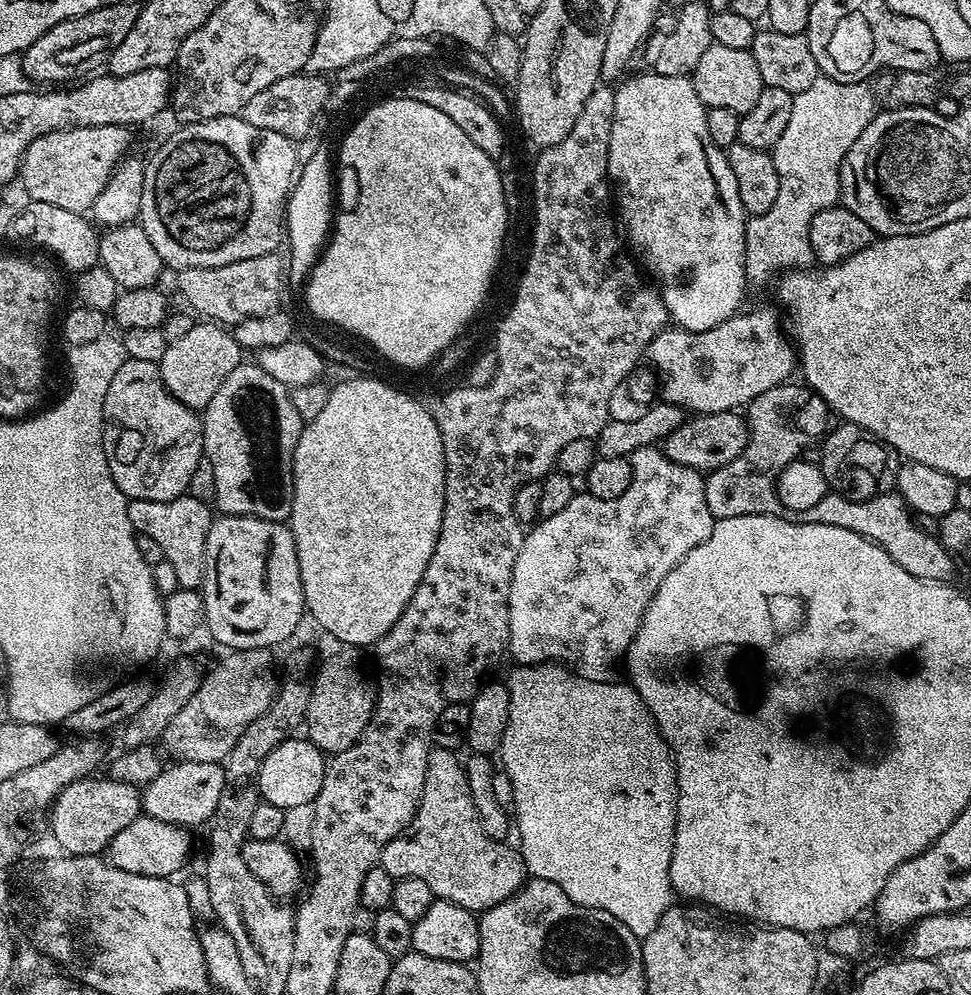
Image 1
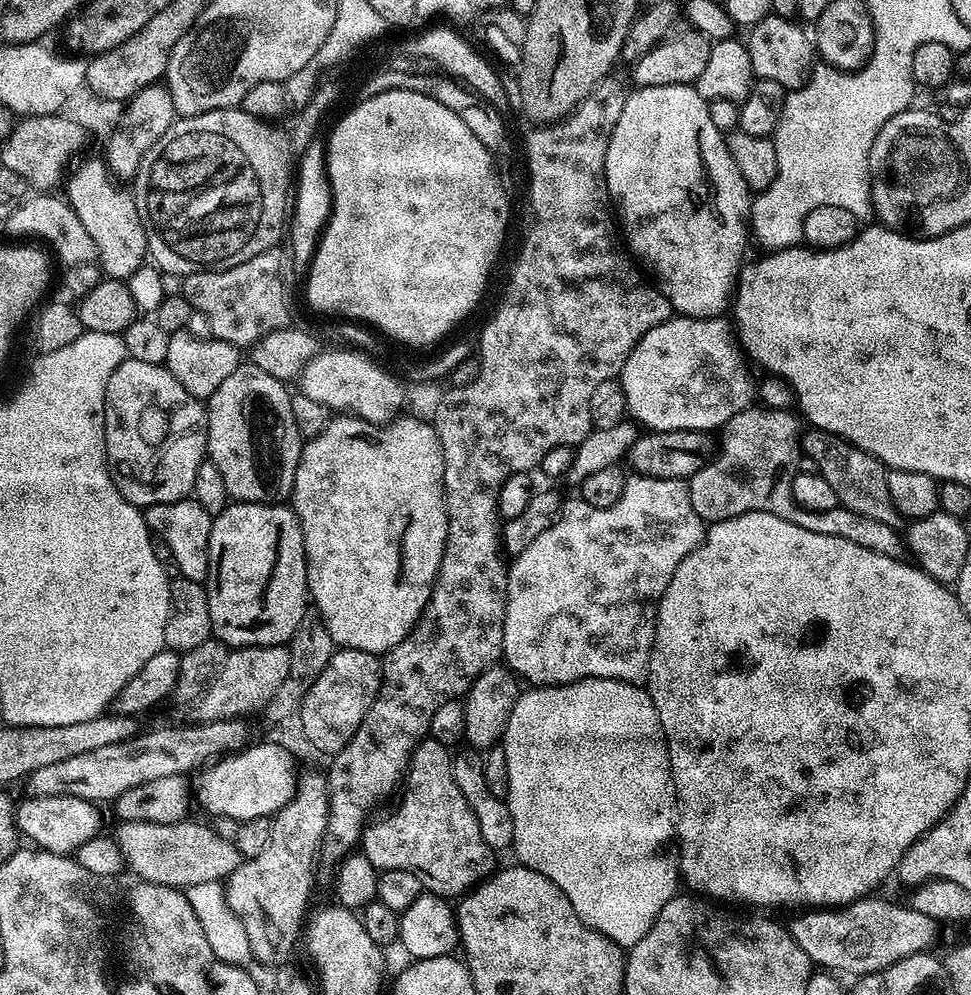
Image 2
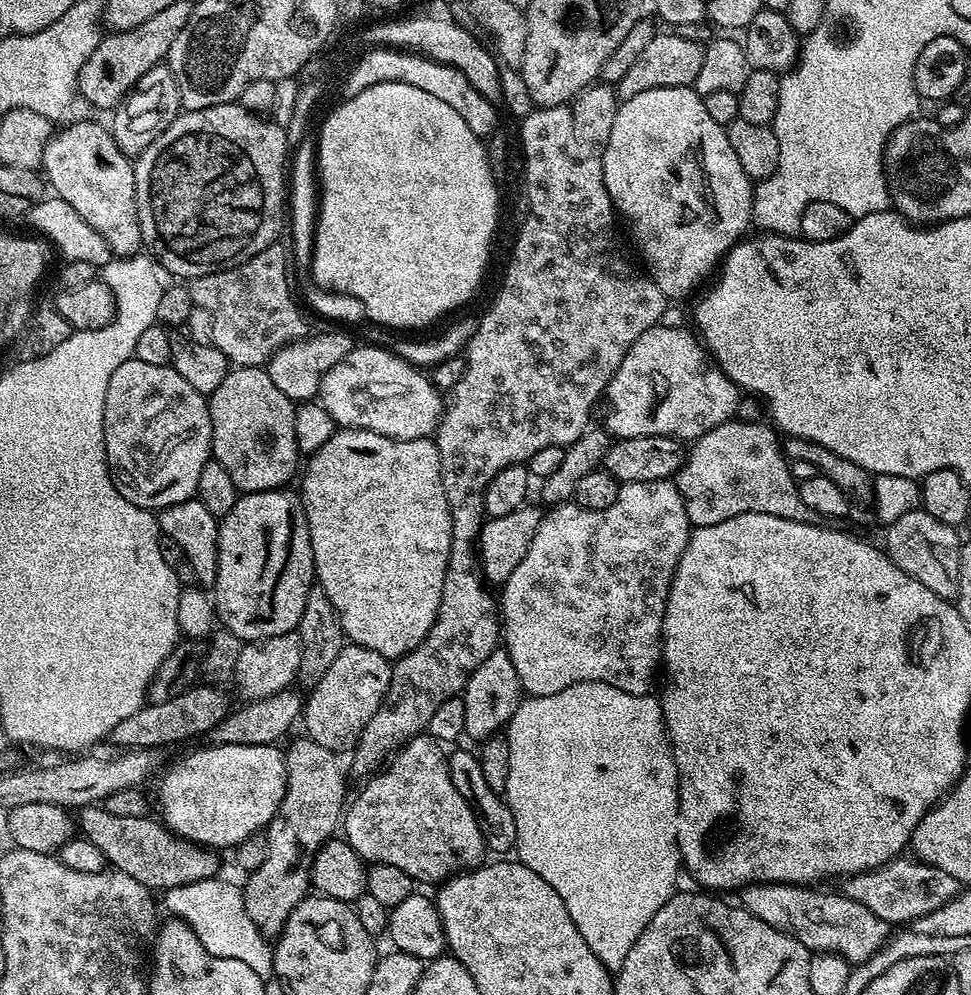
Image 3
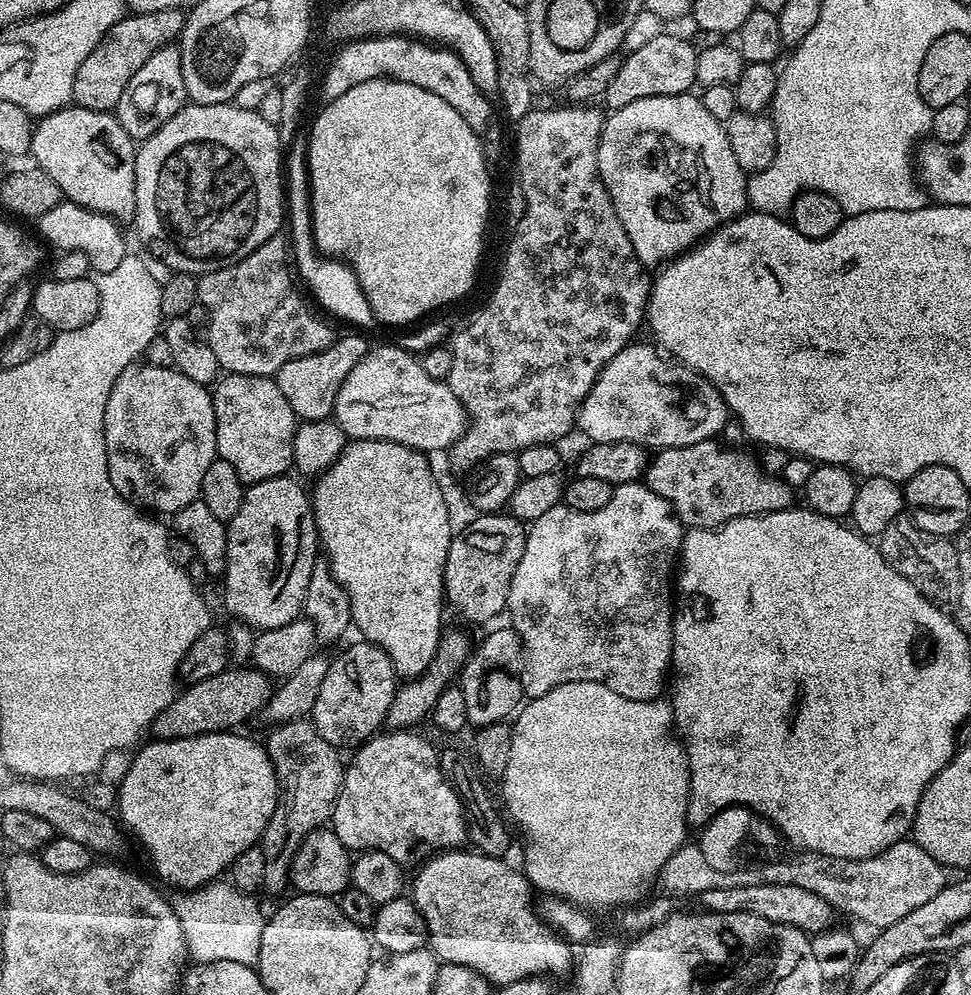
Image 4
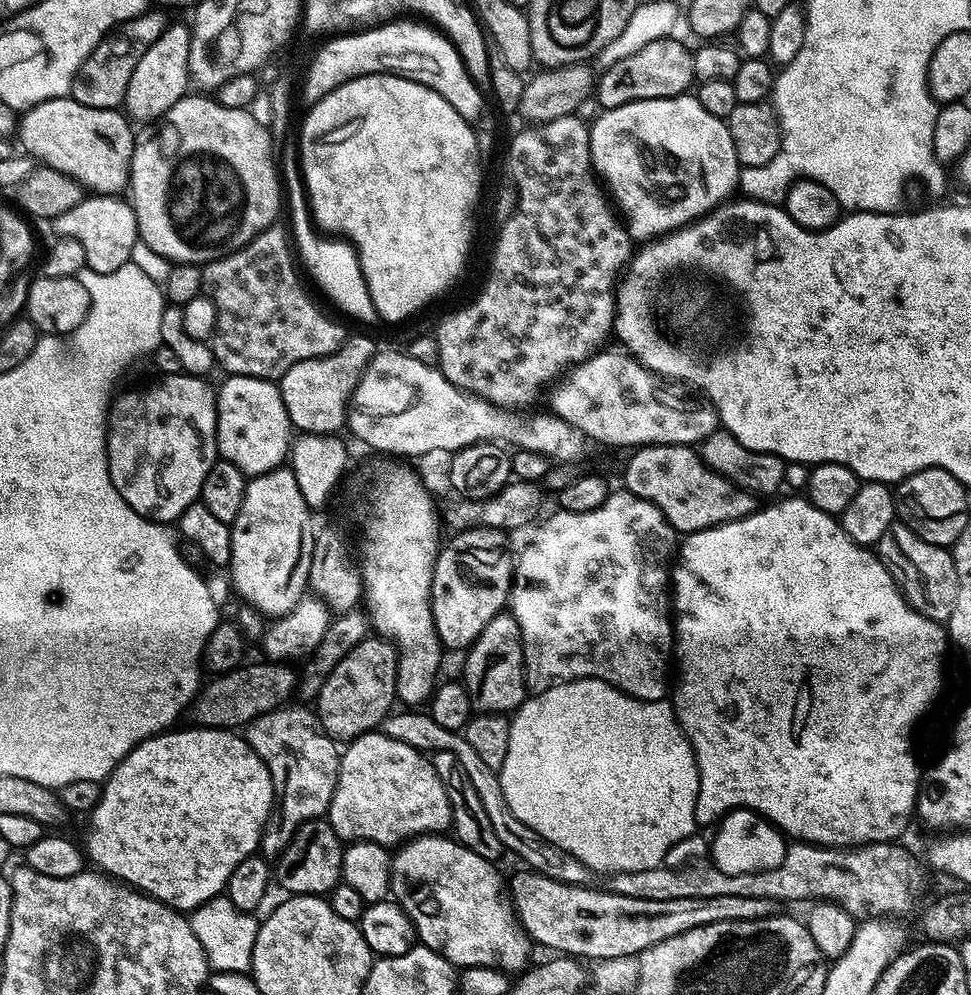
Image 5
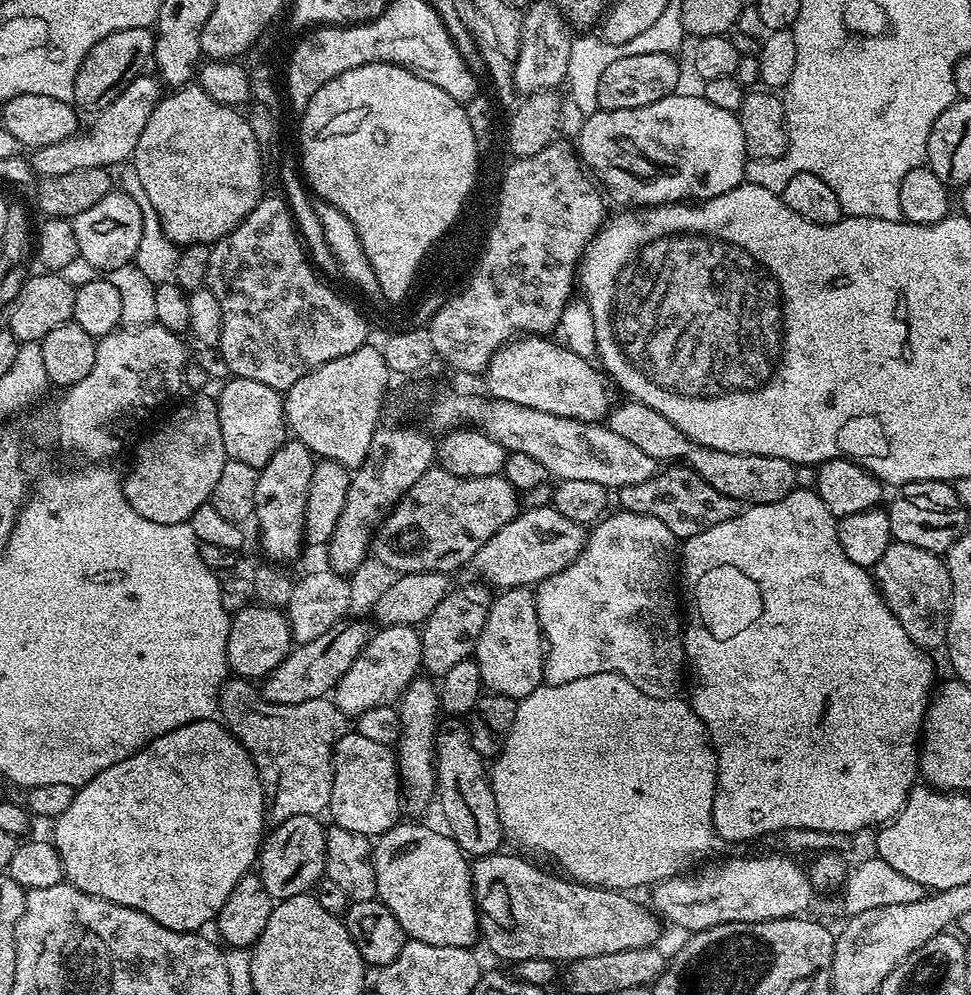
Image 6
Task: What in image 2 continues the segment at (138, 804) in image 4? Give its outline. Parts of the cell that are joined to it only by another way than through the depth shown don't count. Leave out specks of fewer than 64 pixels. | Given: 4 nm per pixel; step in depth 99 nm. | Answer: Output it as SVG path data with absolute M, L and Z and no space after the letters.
M255 744L217 759L207 769L208 777L201 782L200 788L198 784L199 803L201 800L210 811L229 816L232 822L239 822L273 817L292 801L298 781L295 758L280 744Z

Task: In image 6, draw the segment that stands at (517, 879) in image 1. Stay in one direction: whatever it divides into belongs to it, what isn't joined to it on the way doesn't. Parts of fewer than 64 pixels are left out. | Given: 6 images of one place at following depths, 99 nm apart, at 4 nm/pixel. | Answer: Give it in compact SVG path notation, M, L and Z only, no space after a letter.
M355 730L341 735L334 749L332 793L328 803L331 823L337 828L354 830L369 838L378 838L401 819L402 792L400 770L393 749L370 738L362 738Z

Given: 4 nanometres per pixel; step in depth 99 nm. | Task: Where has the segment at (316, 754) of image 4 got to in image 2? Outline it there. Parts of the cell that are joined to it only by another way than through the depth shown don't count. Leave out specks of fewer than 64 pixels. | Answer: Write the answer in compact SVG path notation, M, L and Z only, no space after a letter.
M323 771L308 772L305 776L303 773L297 781L297 790L292 801L272 817L272 837L266 845L266 850L262 850L262 854L245 859L238 866L238 870L234 870L226 878L224 892L229 908L241 920L242 927L246 930L253 957L257 961L260 959L264 966L286 963L292 947L296 944L296 935L299 932L301 935L305 927L304 911L307 910L308 899L312 896L312 871L316 868L316 860L318 864L318 853L328 829L329 810L327 775Z

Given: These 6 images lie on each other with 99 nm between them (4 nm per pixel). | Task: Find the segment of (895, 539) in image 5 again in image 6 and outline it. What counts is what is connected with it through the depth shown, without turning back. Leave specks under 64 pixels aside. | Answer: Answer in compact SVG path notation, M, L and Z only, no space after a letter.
M892 543L882 554L874 569L878 591L888 604L888 609L902 622L902 626L918 647L933 650L945 643L948 634L948 612L952 608L952 583L947 563L937 553L918 550L918 546Z

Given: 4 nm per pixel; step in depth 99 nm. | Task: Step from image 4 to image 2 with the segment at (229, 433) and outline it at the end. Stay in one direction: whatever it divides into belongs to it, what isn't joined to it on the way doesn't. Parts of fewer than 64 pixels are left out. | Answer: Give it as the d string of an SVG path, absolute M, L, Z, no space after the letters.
M241 363L234 374L230 374L230 378L226 378L226 382L222 382L222 386L218 386L218 390L214 390L214 394L208 397L206 456L214 466L218 466L218 474L222 474L222 482L226 482L226 490L233 501L241 504L282 504L292 499L302 437L294 418L290 392L284 389L284 384L278 377L271 376L264 369L267 367L252 364Z

